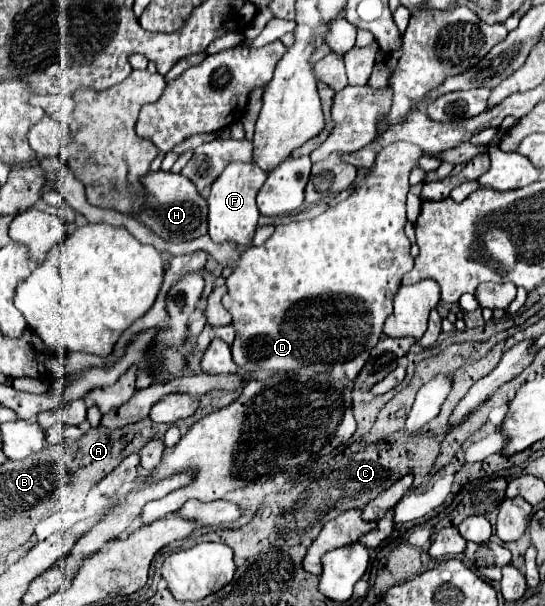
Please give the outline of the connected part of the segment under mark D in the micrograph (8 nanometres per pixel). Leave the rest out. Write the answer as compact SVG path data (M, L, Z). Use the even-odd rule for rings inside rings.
M393 143L379 151L375 165L369 169L367 179L353 187L353 193L335 207L329 207L325 213L313 221L291 221L277 225L275 233L259 247L249 247L245 253L237 255L237 247L231 243L217 245L211 239L199 237L191 243L167 243L157 237L145 225L135 221L129 215L121 215L111 209L97 209L85 199L83 185L75 181L73 173L65 173L53 183L53 189L61 191L67 205L83 213L91 223L105 223L113 227L125 227L141 243L153 245L159 253L171 255L189 255L195 251L207 251L215 261L229 263L235 271L227 277L227 295L223 297L225 309L233 317L235 341L231 345L233 361L247 373L267 369L267 371L295 371L305 365L313 365L319 371L327 371L329 365L347 363L365 349L373 349L383 335L383 323L393 311L393 297L401 285L401 277L413 269L413 257L409 255L409 239L403 231L405 227L405 195L409 193L409 173L415 169L417 161L425 157L419 147L411 143Z

